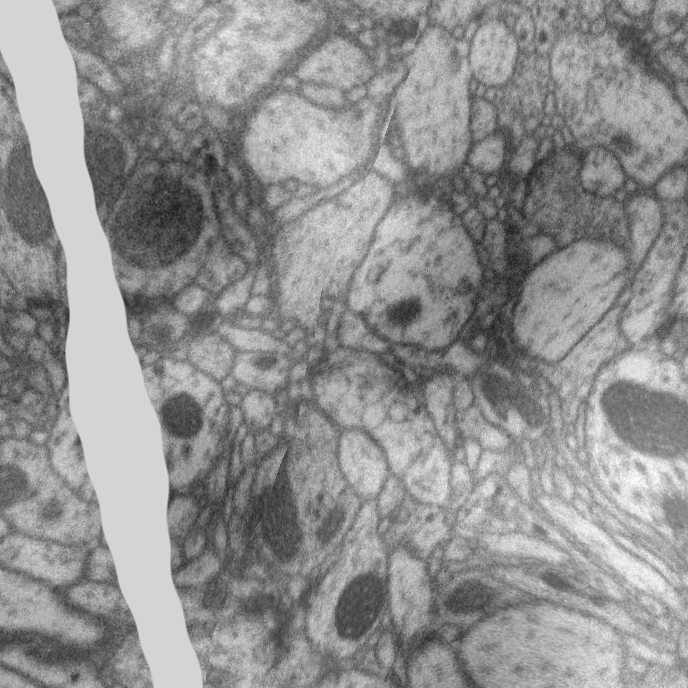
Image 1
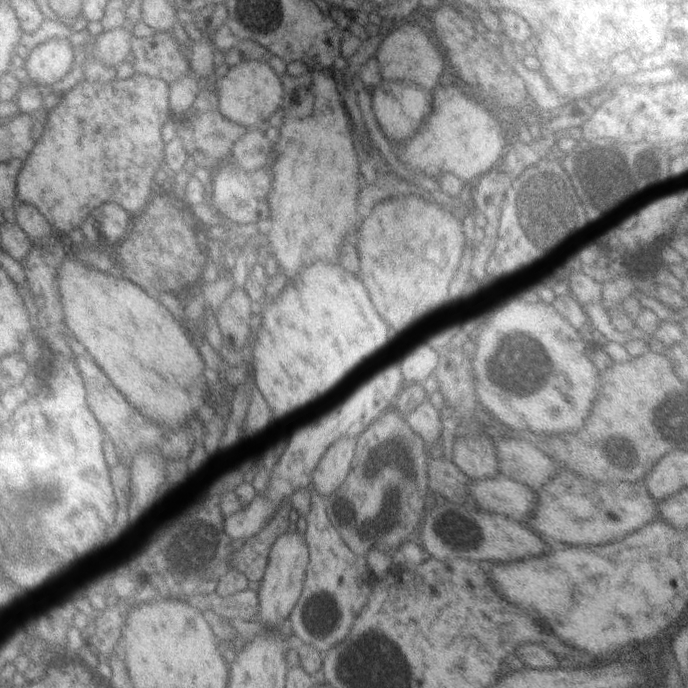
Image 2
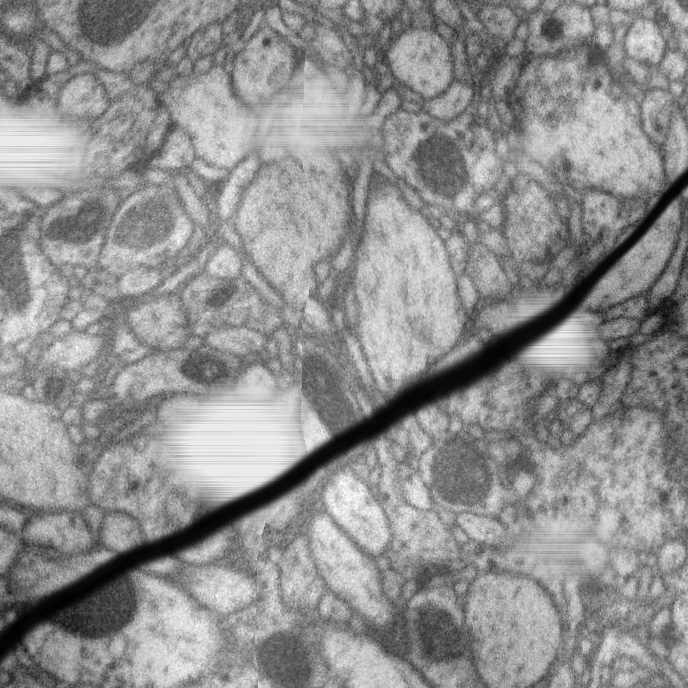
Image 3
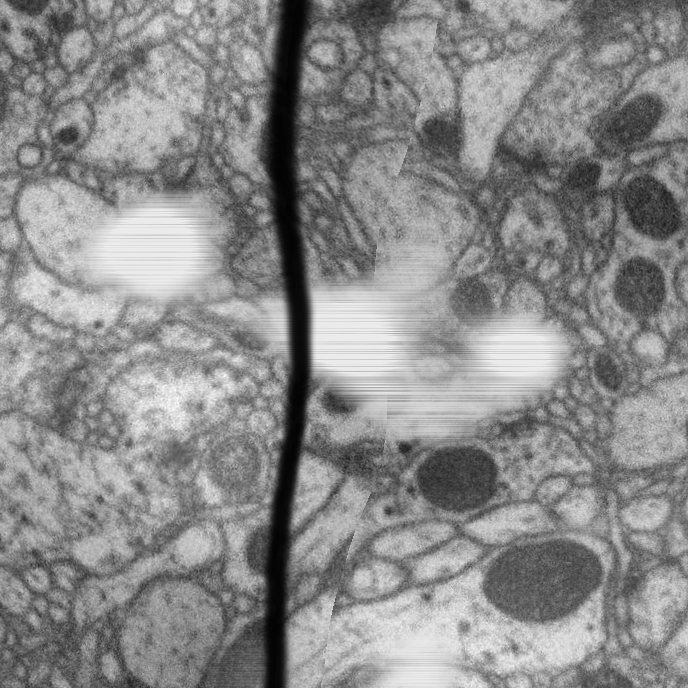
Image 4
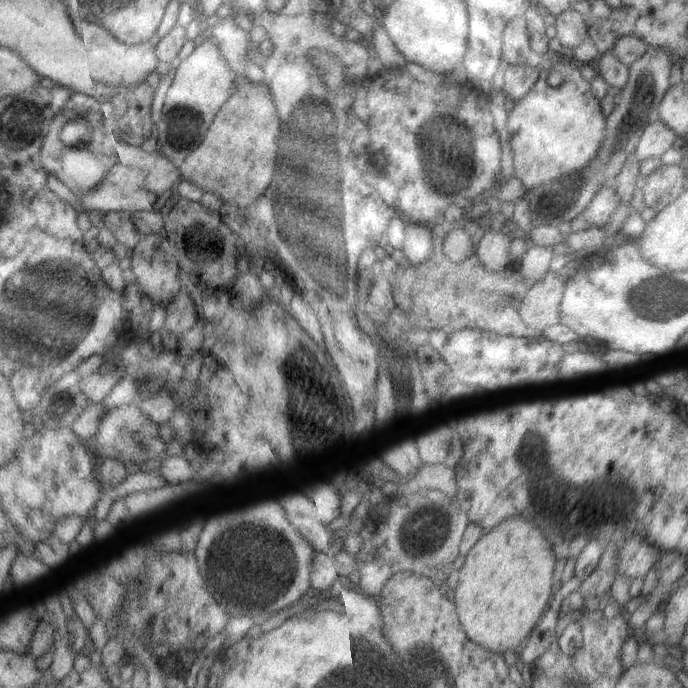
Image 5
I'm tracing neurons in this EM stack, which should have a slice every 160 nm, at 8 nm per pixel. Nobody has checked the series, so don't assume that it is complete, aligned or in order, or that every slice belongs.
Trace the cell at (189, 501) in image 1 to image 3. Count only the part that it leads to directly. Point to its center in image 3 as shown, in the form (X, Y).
(123, 534)

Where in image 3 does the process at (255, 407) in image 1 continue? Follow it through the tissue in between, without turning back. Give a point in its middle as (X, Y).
(259, 383)

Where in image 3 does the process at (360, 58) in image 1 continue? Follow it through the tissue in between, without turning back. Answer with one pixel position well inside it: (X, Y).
(267, 61)

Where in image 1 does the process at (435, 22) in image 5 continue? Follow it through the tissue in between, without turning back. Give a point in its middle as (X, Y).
(494, 55)

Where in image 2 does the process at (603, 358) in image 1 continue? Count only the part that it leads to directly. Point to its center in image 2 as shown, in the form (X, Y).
(124, 424)

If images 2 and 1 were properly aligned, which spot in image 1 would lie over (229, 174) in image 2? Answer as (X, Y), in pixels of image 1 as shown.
(502, 125)

